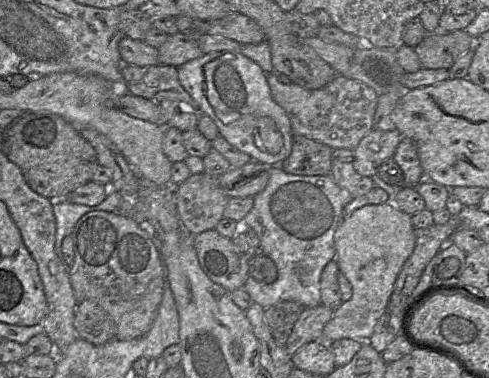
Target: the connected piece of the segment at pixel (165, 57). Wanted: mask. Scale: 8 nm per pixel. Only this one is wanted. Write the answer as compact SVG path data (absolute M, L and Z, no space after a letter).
M180 32L169 35L167 40L158 48L159 64L179 67L184 63L201 57L198 41Z

